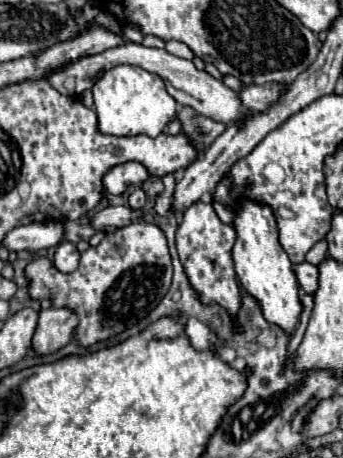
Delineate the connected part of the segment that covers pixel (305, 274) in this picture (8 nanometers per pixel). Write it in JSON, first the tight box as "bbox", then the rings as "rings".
{"bbox":[295,263,319,295],"rings":[[[299,263],[299,265],[295,265],[295,275],[297,275],[301,289],[307,295],[313,295],[315,289],[319,287],[319,267],[311,265],[311,263]]]}

